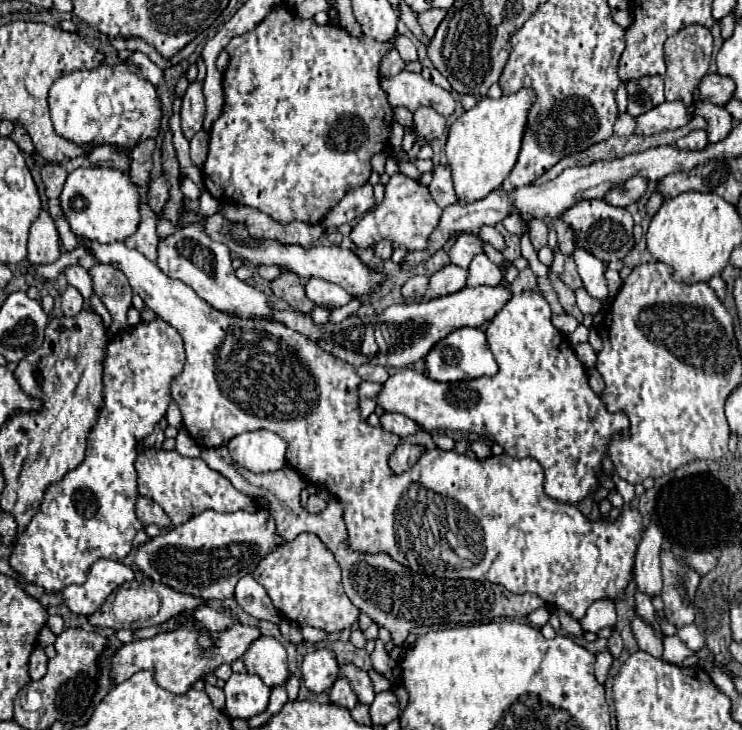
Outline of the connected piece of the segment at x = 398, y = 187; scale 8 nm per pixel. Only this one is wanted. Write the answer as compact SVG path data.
M393 175L389 185L385 187L385 201L365 213L357 227L351 231L351 239L357 247L371 247L379 239L391 239L393 247L407 247L409 251L421 251L429 245L429 233L437 229L437 221L441 221L443 209L429 197L427 185L409 179L407 175Z

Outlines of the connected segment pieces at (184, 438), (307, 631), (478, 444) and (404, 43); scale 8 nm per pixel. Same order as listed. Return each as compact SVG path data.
M185 429L179 431L179 435L177 435L175 441L177 441L177 451L181 455L185 455L185 457L199 457L201 455L201 447L185 433Z
M301 627L301 633L303 633L303 639L309 643L319 643L319 641L327 639L327 633L321 629L315 629L315 627Z
M482 440L470 442L468 448L475 453L478 459L486 459L492 455L491 447Z
M397 35L397 41L395 41L395 49L399 51L401 59L407 63L407 61L417 61L417 49L415 45L411 43L411 39L407 39L405 35Z

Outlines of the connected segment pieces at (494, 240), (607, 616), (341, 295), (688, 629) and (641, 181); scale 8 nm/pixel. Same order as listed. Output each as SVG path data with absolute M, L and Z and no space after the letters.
M482 226L479 230L479 236L484 242L493 245L499 251L502 251L505 247L503 236L494 227Z
M597 601L587 609L587 615L581 619L581 627L585 631L597 633L603 627L613 627L617 621L615 615L615 605L611 601Z
M311 277L305 285L305 291L307 291L307 297L315 303L315 305L325 305L325 307L341 307L345 303L349 303L351 295L335 285L335 283L329 283L325 279L319 279L319 277Z
M685 625L685 627L681 627L679 633L677 633L677 637L679 637L689 649L693 649L693 651L699 651L699 649L705 647L705 637L703 637L701 631L697 629L697 625Z
M631 177L627 181L623 181L621 185L615 185L613 189L609 189L609 193L605 195L605 201L613 207L629 207L633 203L637 203L647 191L647 181L645 177Z

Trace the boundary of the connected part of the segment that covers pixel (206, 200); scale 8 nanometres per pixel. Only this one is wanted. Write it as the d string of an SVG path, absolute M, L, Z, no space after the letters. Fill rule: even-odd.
M207 191L199 197L199 203L201 203L201 207L199 207L201 217L211 217L211 215L219 209L219 201L217 201L217 199L213 199Z

